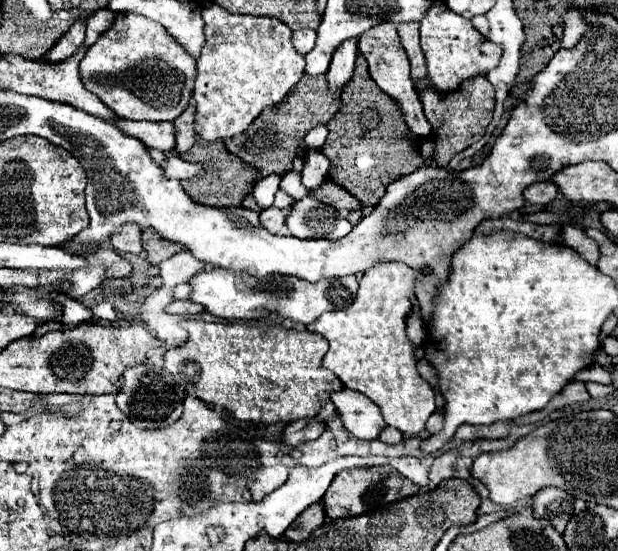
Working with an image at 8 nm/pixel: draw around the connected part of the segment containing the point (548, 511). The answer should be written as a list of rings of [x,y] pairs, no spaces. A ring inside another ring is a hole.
[[[546,487],[532,497],[534,517],[546,519],[558,533],[564,533],[566,523],[574,515],[574,499],[562,489]]]

